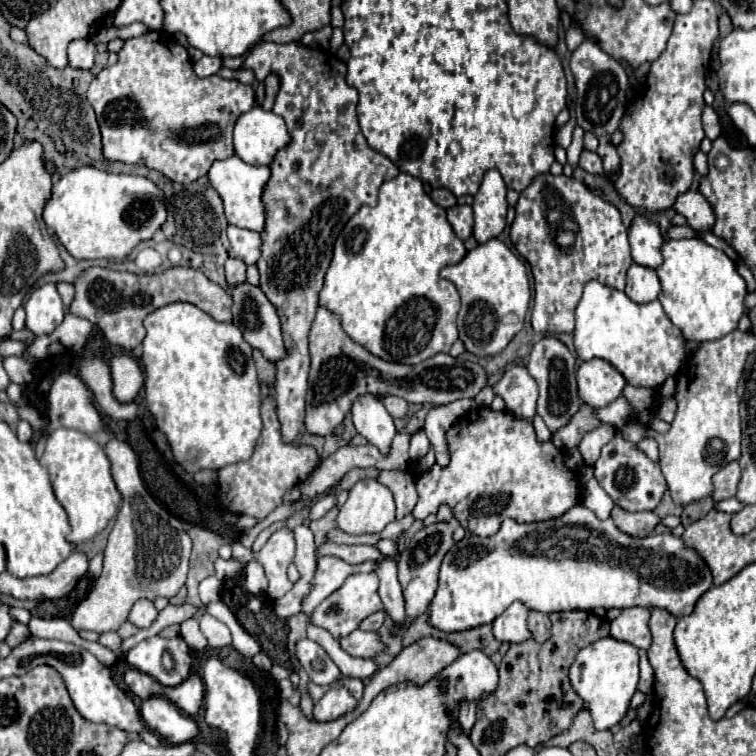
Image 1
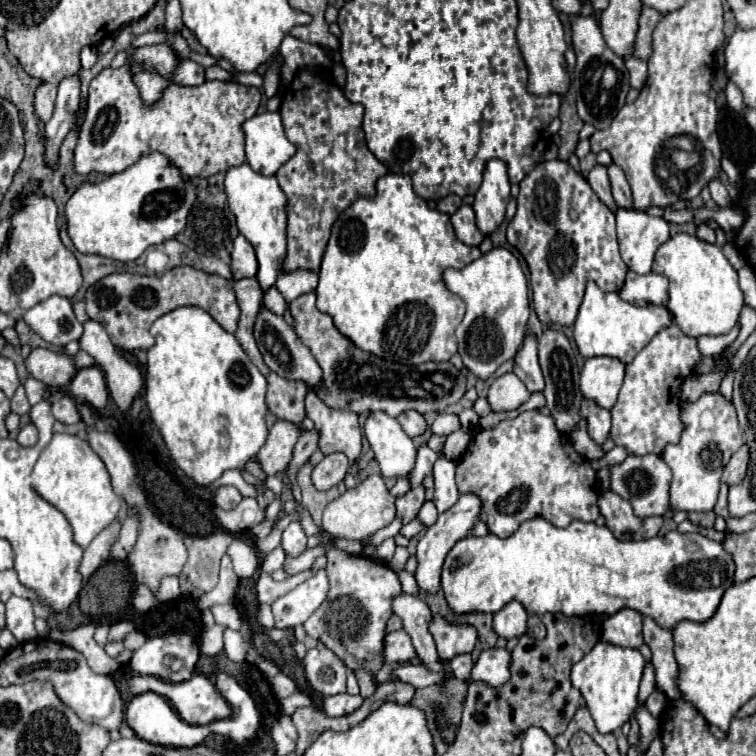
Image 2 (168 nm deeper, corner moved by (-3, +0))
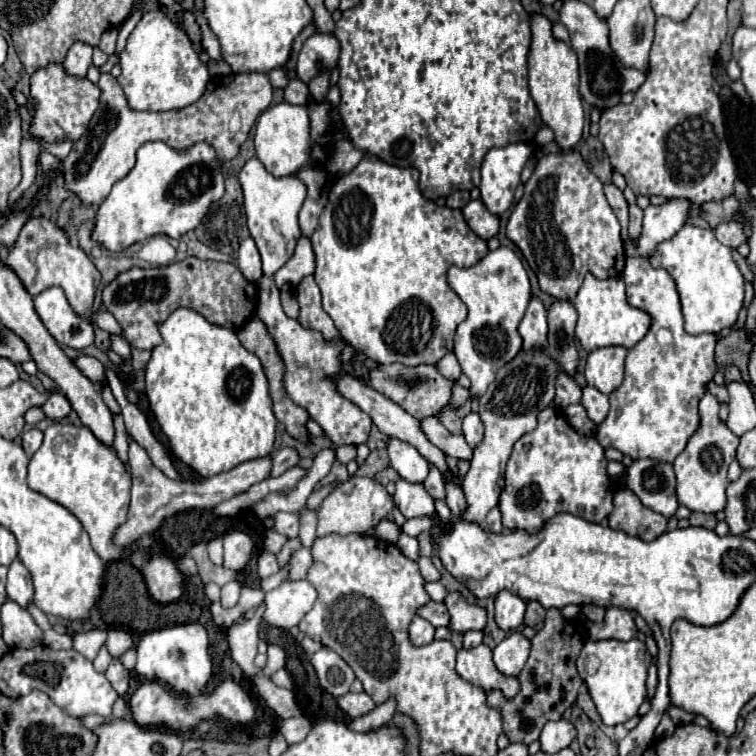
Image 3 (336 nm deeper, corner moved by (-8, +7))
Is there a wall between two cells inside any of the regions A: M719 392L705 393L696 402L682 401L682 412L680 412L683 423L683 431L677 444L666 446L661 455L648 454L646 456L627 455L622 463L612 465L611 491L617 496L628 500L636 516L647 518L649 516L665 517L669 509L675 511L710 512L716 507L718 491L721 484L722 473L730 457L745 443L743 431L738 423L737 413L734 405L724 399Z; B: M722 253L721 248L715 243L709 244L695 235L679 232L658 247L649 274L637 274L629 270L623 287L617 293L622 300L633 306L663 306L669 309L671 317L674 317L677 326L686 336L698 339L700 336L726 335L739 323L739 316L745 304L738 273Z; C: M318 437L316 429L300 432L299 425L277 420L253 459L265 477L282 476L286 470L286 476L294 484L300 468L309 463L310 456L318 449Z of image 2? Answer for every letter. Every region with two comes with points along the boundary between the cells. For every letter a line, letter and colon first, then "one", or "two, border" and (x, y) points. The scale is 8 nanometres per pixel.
A: two, border (661, 455), (672, 475), (668, 487), (668, 500), (671, 508)
B: two, border (650, 271), (661, 273), (668, 281), (667, 307)
C: two, border (301, 432), (292, 448), (286, 470)

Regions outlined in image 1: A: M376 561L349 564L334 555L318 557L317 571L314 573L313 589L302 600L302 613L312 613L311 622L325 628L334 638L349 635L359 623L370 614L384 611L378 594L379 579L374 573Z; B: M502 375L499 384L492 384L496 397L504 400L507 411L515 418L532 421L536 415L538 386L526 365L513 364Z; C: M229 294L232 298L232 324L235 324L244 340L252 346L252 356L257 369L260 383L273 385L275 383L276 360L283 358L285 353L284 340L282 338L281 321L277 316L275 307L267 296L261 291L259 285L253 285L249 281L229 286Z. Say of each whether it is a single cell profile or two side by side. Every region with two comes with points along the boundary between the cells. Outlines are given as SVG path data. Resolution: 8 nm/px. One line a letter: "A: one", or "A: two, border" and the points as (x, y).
A: two, border (373, 573), (360, 572), (352, 574), (338, 588), (327, 595), (312, 612)
B: one
C: two, border (253, 350), (257, 349), (274, 363)

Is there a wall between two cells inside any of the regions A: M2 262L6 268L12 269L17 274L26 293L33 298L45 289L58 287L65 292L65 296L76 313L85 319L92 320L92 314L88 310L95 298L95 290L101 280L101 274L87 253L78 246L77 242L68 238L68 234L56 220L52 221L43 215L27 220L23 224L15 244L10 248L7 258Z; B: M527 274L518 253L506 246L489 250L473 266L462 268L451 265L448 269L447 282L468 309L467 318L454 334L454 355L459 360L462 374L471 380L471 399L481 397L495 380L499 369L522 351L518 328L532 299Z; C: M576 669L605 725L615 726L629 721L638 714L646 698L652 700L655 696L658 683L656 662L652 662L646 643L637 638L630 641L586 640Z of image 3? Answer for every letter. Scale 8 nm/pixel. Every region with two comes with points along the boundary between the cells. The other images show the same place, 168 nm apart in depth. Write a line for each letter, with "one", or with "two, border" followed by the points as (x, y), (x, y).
A: one
B: one
C: two, border (652, 662), (647, 669), (645, 681), (647, 697)

